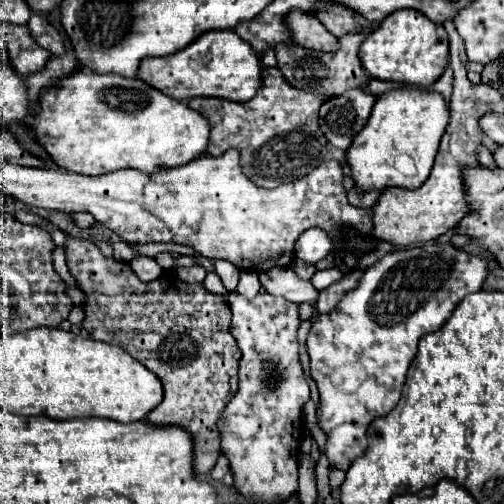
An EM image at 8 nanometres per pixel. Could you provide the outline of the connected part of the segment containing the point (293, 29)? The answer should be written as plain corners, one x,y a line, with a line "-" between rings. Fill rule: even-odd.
292,12
292,16
288,16
288,30
294,42
304,48
318,52
338,52
340,48
338,38
330,34
324,24
312,14

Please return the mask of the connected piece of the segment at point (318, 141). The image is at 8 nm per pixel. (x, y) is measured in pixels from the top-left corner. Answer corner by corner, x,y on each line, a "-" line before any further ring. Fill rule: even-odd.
262,68
262,86
258,88
256,96
248,100
246,104
236,104
228,100
216,100
216,98
192,98
186,104
204,114
210,124
210,142
206,146
206,154
218,156
220,152
226,152
228,148
236,148
240,152
242,160
242,172
248,176
256,186
262,188
278,188
280,184
294,182
306,174
310,174
314,168
318,168
326,156
326,140
324,134
318,130
318,110
322,106
324,98
306,90
296,90
286,84
278,68

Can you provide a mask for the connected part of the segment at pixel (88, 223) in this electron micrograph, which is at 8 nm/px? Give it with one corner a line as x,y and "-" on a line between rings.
74,212
74,214
68,214
70,220
78,226
78,228
94,228
98,222
94,220
94,216
90,212

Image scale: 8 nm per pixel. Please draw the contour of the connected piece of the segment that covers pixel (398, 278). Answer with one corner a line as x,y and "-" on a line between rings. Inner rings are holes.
424,242
416,248
388,252
384,258
366,268
358,286
340,298
332,314
318,314
316,320
312,320
306,340
310,354
310,376
314,378
320,392
318,426
326,434
324,454
332,468
348,470
350,464
366,452
366,430
372,420
386,416
398,404
408,366
418,350
418,340
442,328
460,300
482,288
486,276
488,266
482,258
464,254
450,242

